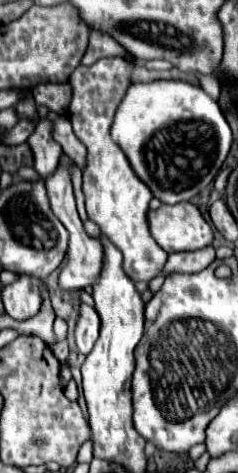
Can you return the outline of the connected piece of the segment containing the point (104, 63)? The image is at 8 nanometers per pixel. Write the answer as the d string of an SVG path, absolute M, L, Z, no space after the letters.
M119 56L101 58L91 66L77 66L69 82L73 86L73 100L67 110L75 136L87 146L87 168L83 170L83 192L89 220L93 220L101 236L105 236L123 254L123 270L133 282L149 282L163 272L167 252L153 242L147 226L149 200L153 198L147 186L139 182L131 170L125 154L113 142L109 130L117 106L121 104L127 86L136 80L136 65Z

